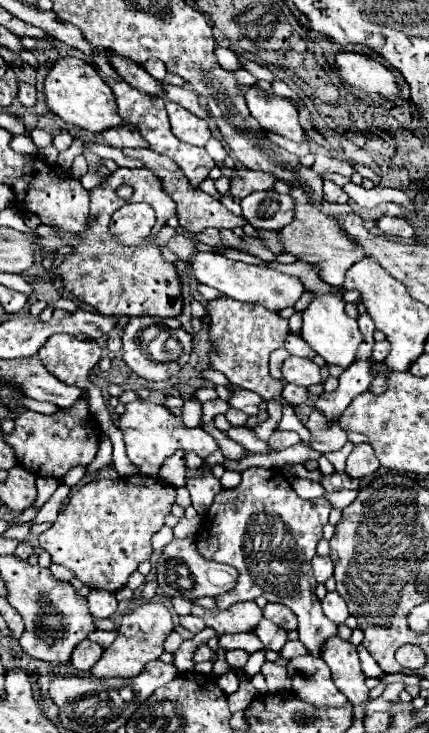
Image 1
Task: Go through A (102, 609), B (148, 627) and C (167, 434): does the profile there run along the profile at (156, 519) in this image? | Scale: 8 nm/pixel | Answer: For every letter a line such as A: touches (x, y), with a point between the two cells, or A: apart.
A: touches (103, 589)
B: apart
C: touches (147, 475)

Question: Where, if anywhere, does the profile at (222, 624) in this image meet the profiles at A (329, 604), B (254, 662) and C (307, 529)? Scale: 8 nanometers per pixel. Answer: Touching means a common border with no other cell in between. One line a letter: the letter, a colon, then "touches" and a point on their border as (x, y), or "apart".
A: apart
B: apart
C: touches (235, 603)

